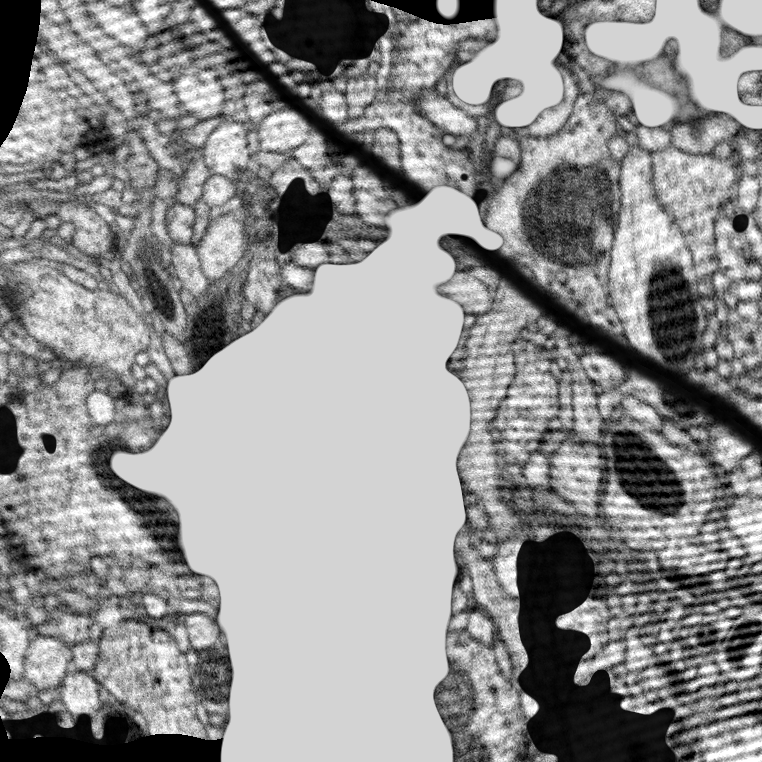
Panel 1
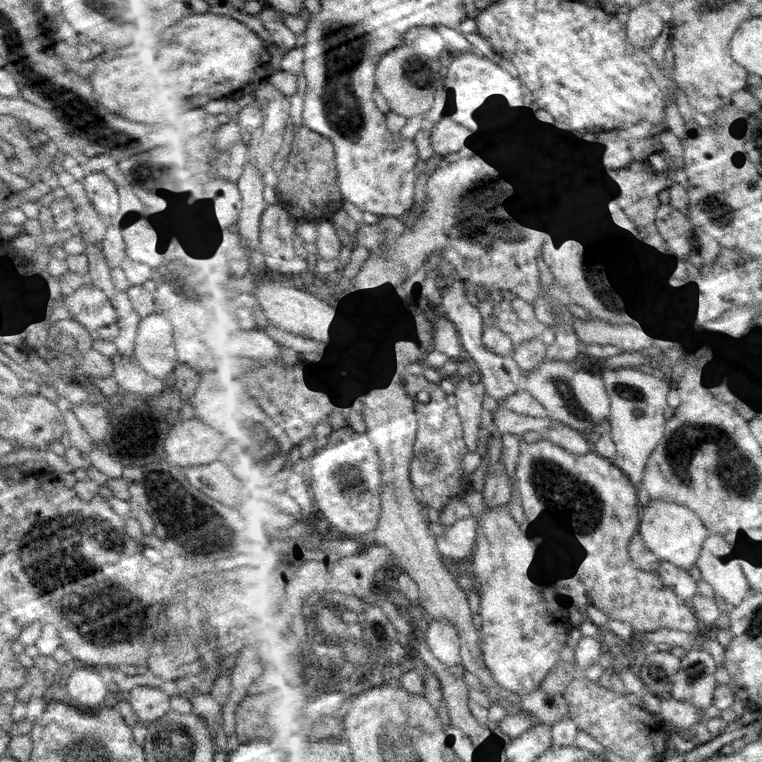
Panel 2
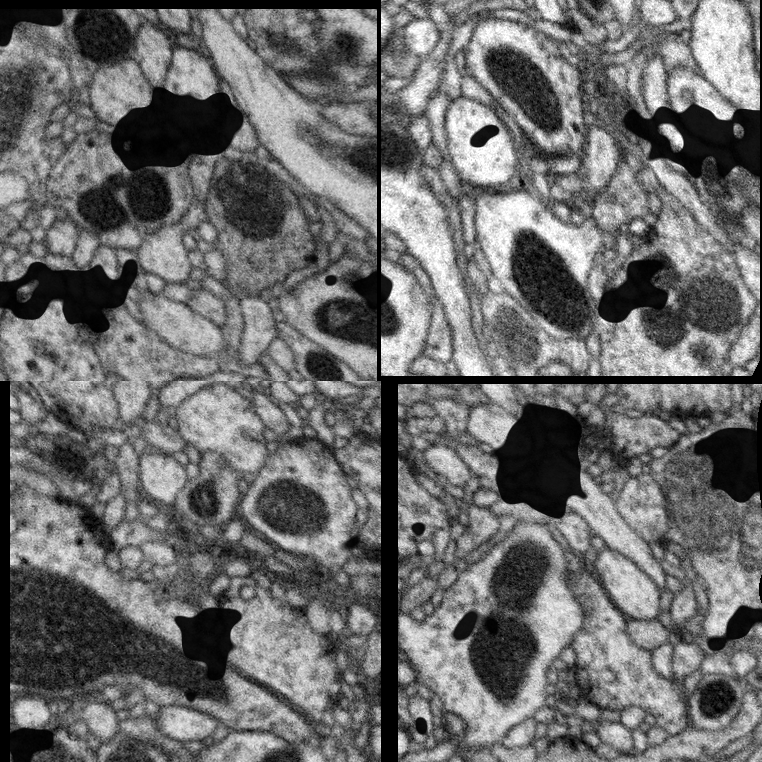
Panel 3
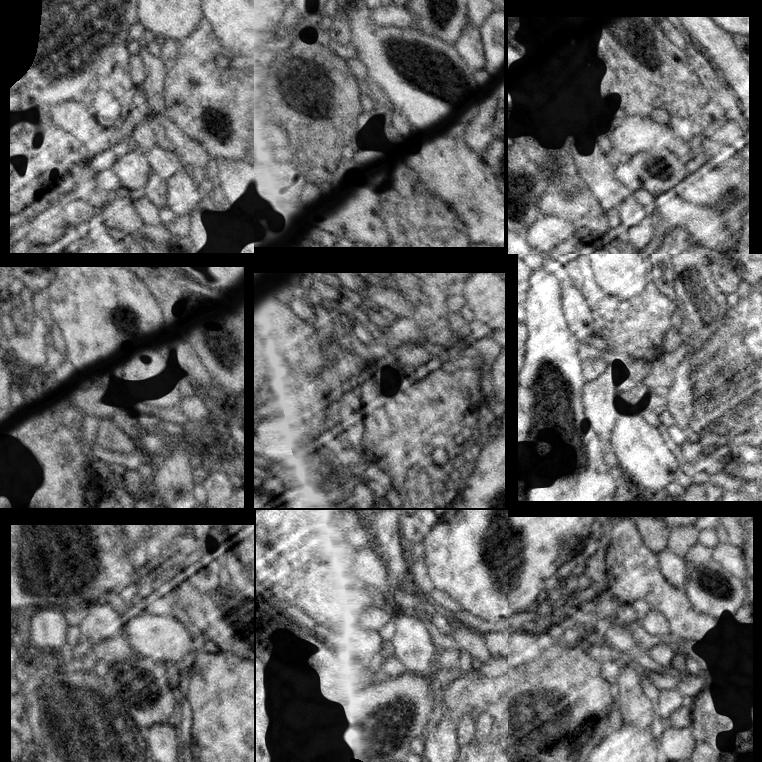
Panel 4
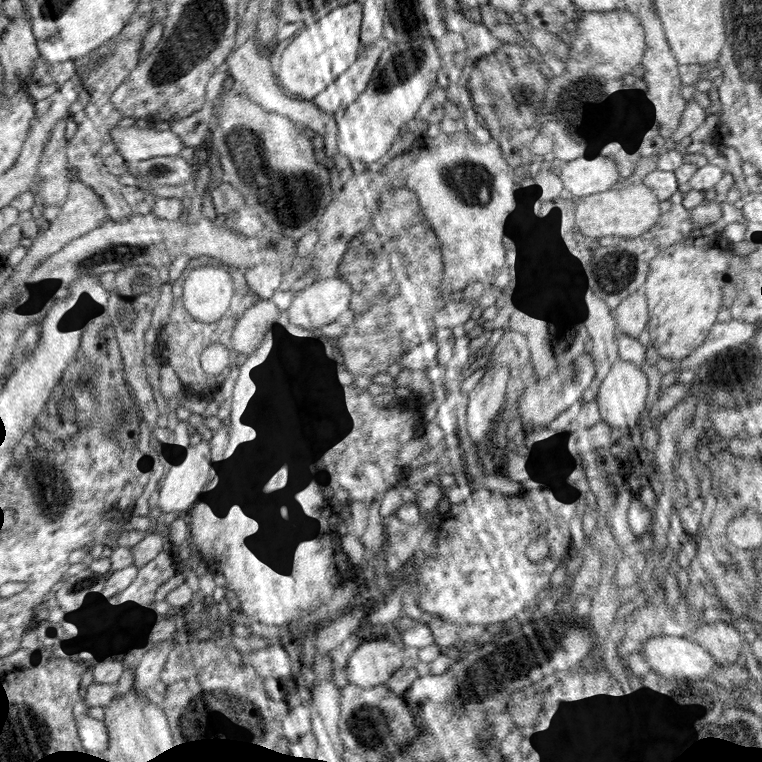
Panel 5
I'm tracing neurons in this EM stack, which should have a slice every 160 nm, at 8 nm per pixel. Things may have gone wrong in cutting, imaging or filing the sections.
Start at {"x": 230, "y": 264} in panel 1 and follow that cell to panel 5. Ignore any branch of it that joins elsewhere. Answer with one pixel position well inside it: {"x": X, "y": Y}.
{"x": 630, "y": 315}

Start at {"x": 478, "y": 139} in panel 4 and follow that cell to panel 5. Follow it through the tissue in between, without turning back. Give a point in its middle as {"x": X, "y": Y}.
{"x": 248, "y": 74}

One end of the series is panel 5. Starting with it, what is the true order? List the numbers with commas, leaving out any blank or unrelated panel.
5, 4, 3, 2, 1

